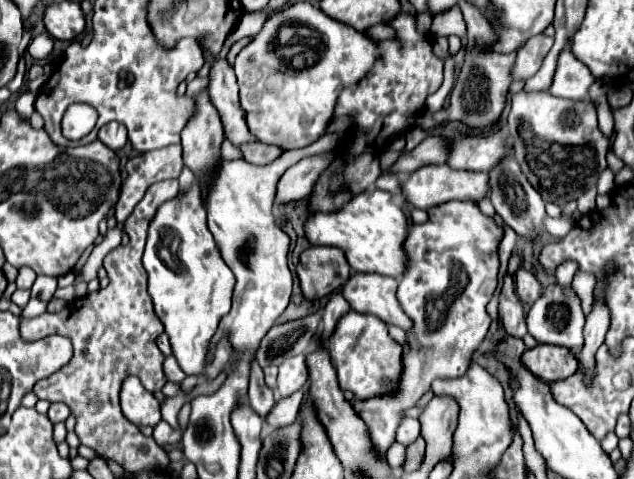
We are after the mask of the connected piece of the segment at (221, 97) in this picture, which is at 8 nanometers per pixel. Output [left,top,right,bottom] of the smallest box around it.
[209,59,257,147]

